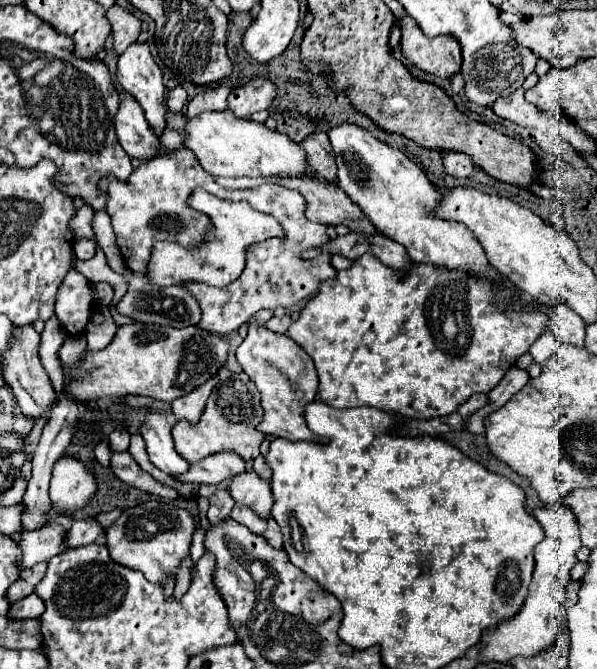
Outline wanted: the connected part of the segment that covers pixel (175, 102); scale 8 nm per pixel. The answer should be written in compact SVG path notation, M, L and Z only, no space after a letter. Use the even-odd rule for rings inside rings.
M176 86L168 92L168 98L166 98L166 106L170 112L180 112L182 106L186 104L186 90L182 86Z

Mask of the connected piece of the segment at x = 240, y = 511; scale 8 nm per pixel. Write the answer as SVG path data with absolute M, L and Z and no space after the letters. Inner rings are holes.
M236 504L236 506L234 506L230 518L236 520L236 522L240 522L240 524L244 524L244 526L248 526L254 534L262 534L262 530L264 530L266 524L268 524L268 522L262 522L262 518L258 518L250 508L246 508L246 506L242 506L242 504Z

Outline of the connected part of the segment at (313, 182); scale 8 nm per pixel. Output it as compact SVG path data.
M306 174L306 178L278 178L278 182L298 190L306 198L306 218L310 218L310 222L332 226L342 224L358 234L376 234L372 222L336 184L320 182L318 178L310 178L310 174Z

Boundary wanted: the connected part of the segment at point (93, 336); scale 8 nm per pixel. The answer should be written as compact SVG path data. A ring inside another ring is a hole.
M98 308L88 326L86 326L86 338L88 338L88 350L104 350L110 340L114 338L118 326L114 324L108 308Z

